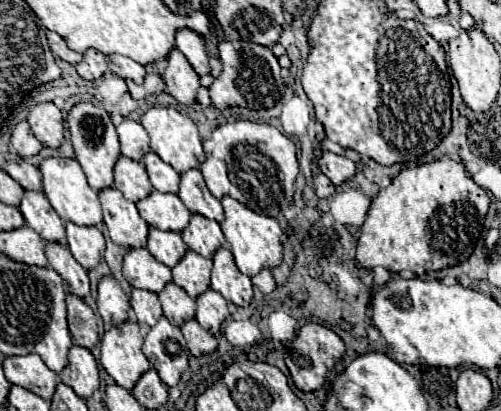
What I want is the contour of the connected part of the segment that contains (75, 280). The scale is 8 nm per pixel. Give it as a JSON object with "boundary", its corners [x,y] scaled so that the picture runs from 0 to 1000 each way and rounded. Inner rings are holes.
{"boundary":[[[92,591],[92,625],[96,640],[108,659],[116,659],[116,669],[128,679],[136,713],[156,718],[156,723],[172,723],[180,708],[180,684],[176,684],[176,659],[144,625],[140,606],[124,591]]]}

